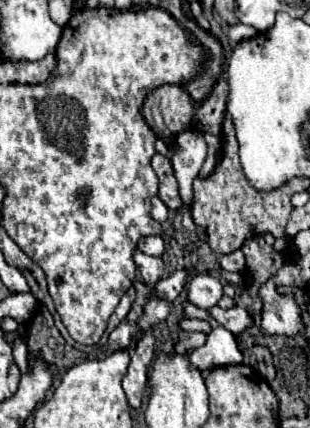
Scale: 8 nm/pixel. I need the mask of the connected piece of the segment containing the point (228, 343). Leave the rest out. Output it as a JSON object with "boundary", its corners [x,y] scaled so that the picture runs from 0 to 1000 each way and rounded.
{"boundary":[[[719,762],[687,766],[668,785],[668,799],[610,827],[610,850],[648,869],[706,850],[732,855],[777,846],[784,846],[784,827],[758,808],[758,785]]]}

